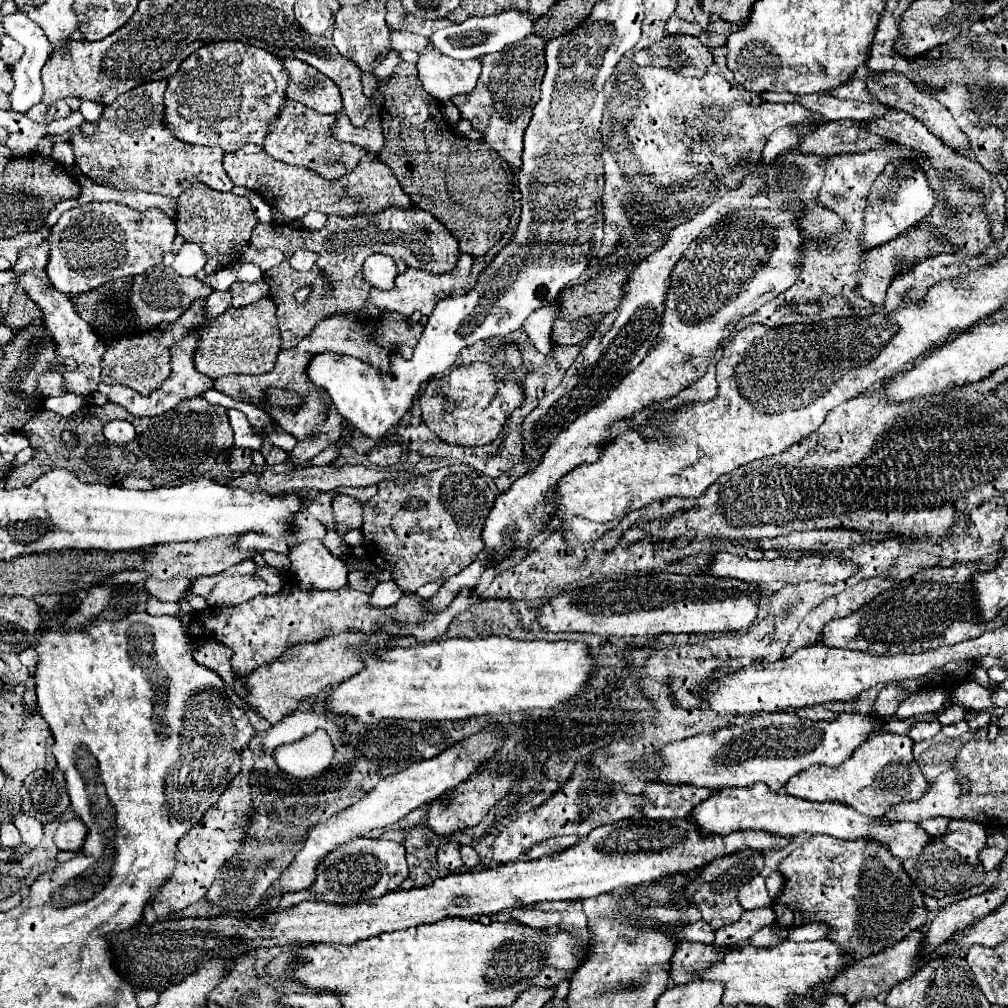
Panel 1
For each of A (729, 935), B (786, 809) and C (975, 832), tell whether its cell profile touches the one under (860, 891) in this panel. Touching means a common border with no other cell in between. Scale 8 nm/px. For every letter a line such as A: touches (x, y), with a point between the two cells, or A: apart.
A: touches (774, 913)
B: touches (857, 839)
C: touches (911, 879)

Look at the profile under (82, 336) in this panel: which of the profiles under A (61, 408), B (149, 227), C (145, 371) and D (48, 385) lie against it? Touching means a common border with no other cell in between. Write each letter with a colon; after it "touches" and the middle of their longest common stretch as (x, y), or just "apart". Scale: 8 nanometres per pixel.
A: touches (75, 393)
B: touches (47, 273)
C: touches (101, 364)
D: touches (64, 382)

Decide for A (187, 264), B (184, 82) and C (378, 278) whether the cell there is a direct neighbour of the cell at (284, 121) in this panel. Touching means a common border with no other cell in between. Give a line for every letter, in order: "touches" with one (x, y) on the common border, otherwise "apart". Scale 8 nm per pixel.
A: apart
B: touches (274, 122)
C: apart

